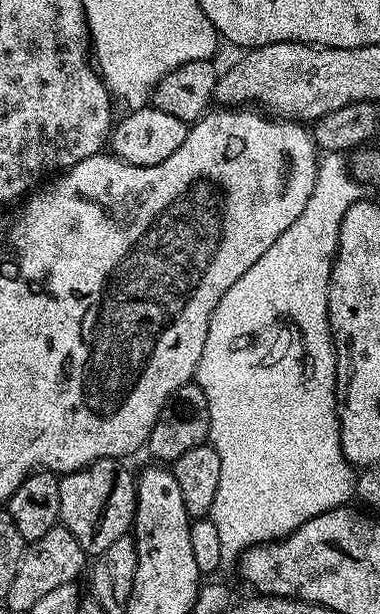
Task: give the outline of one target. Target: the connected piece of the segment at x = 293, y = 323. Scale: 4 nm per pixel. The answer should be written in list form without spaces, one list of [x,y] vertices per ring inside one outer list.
[[[324,153],[319,160],[313,194],[309,196],[301,216],[289,224],[289,228],[277,236],[273,248],[267,249],[265,256],[261,256],[261,260],[257,260],[257,264],[253,264],[253,268],[249,268],[249,272],[245,272],[245,276],[241,276],[241,280],[225,292],[225,296],[221,296],[209,320],[209,332],[205,332],[205,348],[201,348],[201,360],[195,370],[194,381],[199,383],[201,392],[205,392],[205,400],[209,404],[209,442],[215,447],[217,456],[221,456],[221,484],[217,484],[217,500],[213,500],[209,517],[213,524],[217,524],[224,563],[234,563],[251,546],[288,538],[294,530],[301,528],[301,524],[313,520],[313,516],[335,510],[348,501],[347,497],[352,497],[357,478],[351,463],[345,460],[339,439],[339,415],[335,412],[335,346],[331,342],[331,325],[327,319],[327,293],[331,283],[331,265],[335,263],[335,252],[339,249],[341,220],[348,208],[360,201],[359,190],[360,183],[349,173],[348,159],[342,154]]]

